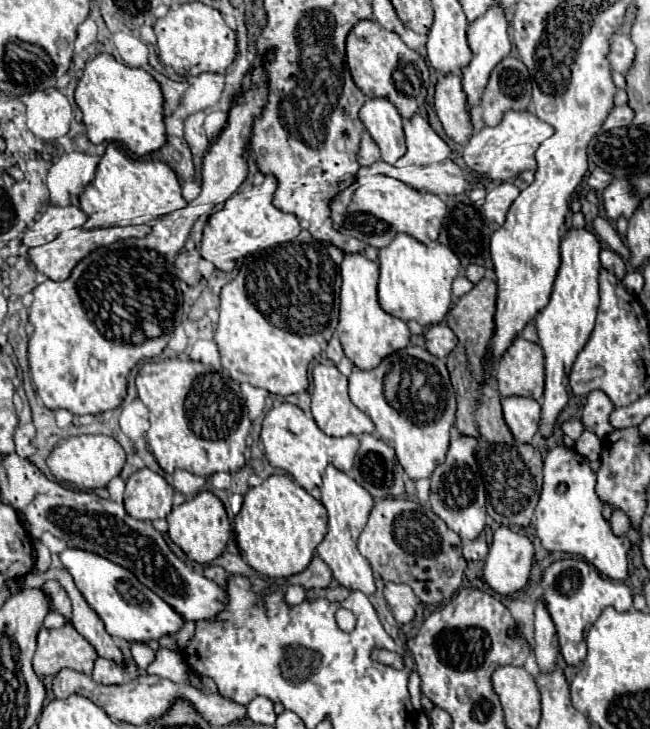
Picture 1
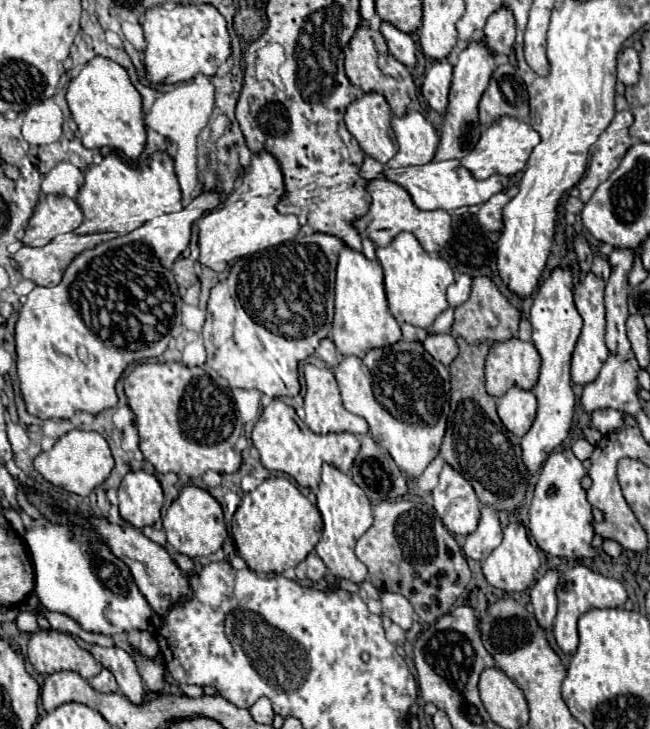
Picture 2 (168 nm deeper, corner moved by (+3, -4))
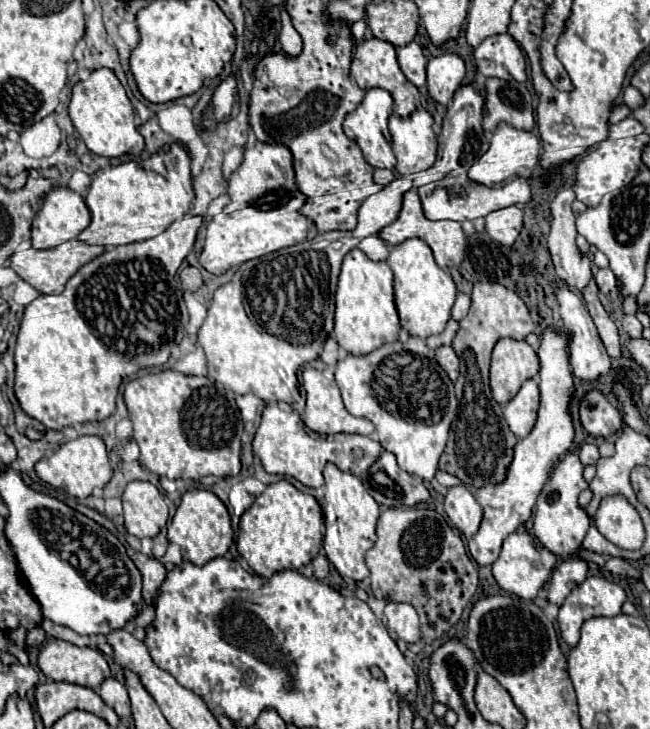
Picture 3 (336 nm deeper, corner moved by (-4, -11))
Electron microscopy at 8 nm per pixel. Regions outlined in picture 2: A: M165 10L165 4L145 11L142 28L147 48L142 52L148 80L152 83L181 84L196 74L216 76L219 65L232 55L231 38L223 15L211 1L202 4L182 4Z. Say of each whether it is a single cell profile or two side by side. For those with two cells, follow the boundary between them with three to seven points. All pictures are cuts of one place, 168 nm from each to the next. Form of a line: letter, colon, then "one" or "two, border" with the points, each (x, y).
A: one

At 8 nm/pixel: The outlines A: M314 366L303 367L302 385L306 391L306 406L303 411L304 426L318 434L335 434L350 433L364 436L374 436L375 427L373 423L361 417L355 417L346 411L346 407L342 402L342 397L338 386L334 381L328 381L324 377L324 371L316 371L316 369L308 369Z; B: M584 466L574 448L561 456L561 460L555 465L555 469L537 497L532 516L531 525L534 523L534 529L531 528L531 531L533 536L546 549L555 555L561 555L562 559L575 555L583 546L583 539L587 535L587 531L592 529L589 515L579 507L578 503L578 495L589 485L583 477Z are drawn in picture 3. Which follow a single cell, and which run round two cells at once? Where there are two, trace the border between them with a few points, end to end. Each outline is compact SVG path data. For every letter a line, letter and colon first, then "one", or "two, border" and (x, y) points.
A: one
B: one

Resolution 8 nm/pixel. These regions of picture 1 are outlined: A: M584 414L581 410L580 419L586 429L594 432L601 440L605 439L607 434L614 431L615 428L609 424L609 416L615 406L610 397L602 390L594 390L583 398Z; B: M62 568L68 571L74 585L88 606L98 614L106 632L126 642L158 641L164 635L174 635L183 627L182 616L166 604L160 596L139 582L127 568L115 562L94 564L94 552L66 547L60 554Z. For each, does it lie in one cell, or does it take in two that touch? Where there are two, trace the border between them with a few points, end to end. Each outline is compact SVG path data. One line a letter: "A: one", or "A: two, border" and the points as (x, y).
A: one
B: one

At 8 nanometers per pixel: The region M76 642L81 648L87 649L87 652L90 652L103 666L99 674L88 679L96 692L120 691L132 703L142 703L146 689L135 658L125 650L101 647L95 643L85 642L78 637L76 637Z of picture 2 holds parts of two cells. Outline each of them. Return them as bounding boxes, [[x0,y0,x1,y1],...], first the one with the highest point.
[[76,637,146,703],[88,667,118,693]]

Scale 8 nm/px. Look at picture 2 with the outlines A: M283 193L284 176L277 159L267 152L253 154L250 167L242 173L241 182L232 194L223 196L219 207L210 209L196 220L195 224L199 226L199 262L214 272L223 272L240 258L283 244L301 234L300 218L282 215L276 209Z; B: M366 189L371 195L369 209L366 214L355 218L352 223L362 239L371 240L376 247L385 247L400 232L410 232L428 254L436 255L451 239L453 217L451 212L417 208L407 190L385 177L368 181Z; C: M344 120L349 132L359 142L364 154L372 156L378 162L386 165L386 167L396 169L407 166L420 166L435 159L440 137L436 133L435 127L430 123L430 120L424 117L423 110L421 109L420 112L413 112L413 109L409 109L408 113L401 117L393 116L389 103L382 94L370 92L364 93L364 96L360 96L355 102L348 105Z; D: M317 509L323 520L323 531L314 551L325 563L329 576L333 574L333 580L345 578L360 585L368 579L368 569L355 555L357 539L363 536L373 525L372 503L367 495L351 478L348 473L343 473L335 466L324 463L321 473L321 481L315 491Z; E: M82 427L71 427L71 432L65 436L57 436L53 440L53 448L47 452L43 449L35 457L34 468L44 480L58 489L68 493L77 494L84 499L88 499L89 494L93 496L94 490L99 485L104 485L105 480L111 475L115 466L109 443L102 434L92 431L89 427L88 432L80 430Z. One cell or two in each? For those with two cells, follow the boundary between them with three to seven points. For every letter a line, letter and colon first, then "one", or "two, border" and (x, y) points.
A: one
B: one
C: two, border (393, 116), (390, 119), (390, 126), (398, 149), (386, 164)
D: one
E: one

